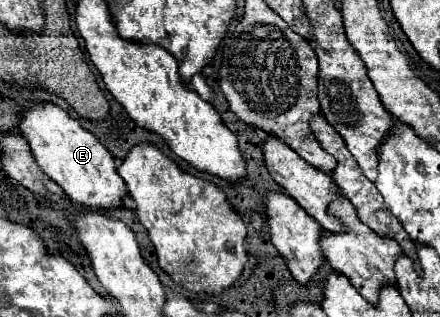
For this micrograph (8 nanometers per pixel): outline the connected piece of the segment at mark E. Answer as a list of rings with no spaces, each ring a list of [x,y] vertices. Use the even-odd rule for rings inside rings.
[[[35,104],[31,110],[25,112],[19,128],[21,134],[27,138],[41,170],[63,188],[71,202],[91,210],[111,210],[123,206],[123,200],[127,198],[127,186],[117,174],[115,158],[65,110],[53,104]]]

